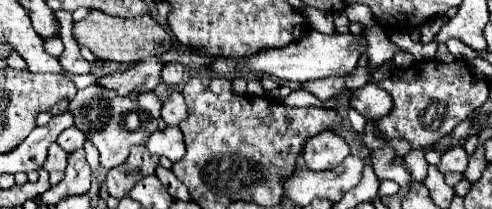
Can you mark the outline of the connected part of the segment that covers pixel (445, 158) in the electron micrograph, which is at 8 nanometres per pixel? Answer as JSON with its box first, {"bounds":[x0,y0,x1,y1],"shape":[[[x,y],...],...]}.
{"bounds":[438,146,468,174],"shape":[[[456,146],[456,148],[448,150],[446,154],[442,154],[442,162],[440,162],[438,170],[442,174],[446,174],[446,172],[464,172],[466,166],[468,166],[466,150],[464,150],[464,146]]]}

